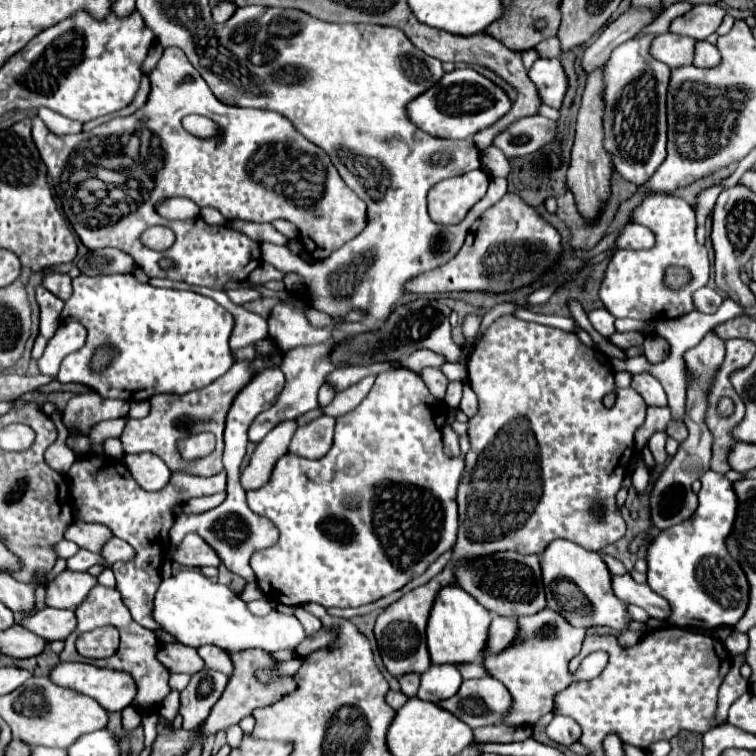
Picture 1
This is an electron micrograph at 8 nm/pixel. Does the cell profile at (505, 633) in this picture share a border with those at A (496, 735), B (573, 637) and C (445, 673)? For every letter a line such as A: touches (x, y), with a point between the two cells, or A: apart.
A: apart
B: touches (510, 643)
C: apart

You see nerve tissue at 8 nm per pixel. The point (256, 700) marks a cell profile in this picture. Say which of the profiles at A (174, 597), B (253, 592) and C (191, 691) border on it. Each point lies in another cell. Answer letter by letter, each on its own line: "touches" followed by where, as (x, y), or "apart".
A: touches (251, 648)
B: apart
C: touches (215, 702)

